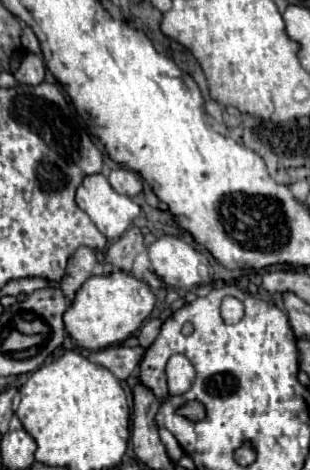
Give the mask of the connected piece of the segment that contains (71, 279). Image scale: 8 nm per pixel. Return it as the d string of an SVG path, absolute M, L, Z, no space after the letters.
M79 247L75 251L75 255L71 257L69 265L67 265L67 273L61 281L61 291L65 293L65 297L69 301L75 299L77 291L81 289L81 285L91 277L91 271L93 271L93 265L97 263L95 259L95 251L89 249L89 247Z

